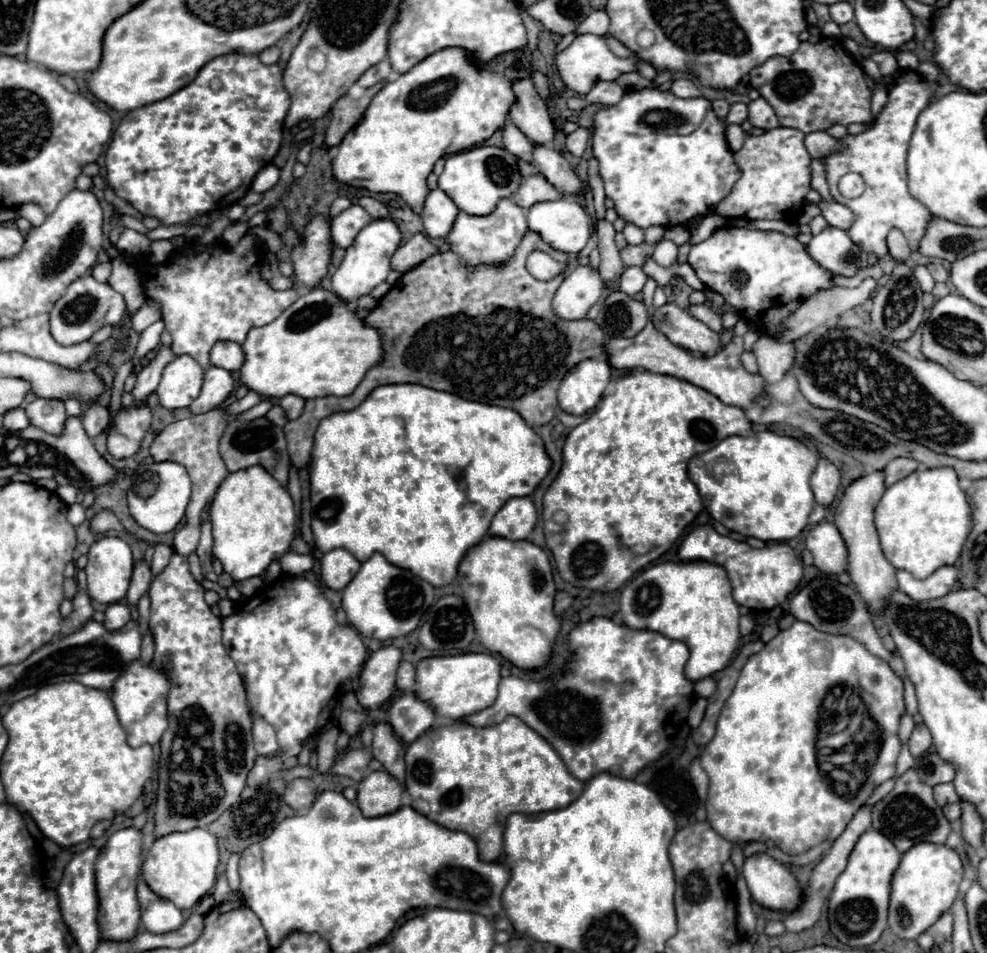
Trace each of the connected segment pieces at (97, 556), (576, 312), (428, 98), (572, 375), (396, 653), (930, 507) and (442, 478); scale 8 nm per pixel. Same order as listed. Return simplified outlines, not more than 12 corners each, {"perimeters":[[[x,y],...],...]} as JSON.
{"perimeters":[[[115,536],[87,554],[89,596],[103,604],[125,598],[133,554]],[[577,266],[559,286],[553,312],[585,318],[601,298],[599,272]],[[527,52],[431,54],[373,96],[335,180],[419,214],[445,154],[491,138]],[[605,358],[583,360],[563,378],[567,414],[597,406],[611,378]],[[375,650],[359,674],[357,700],[383,706],[395,690],[401,650]],[[953,468],[917,470],[875,508],[883,554],[927,578],[957,562],[971,506]],[[421,384],[325,418],[315,548],[447,586],[551,468],[511,408]]]}

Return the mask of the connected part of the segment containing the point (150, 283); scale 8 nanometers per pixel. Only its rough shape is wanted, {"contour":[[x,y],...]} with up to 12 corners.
{"contour":[[247,234],[149,266],[177,356],[203,368],[215,342],[281,316]]}

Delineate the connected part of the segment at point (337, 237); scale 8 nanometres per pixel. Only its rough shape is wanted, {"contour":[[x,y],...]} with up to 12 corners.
{"contour":[[353,204],[331,220],[331,238],[337,246],[353,244],[371,216]]}

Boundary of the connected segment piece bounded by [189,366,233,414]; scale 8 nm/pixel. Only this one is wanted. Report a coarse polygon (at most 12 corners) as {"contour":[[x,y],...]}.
{"contour":[[205,370],[201,394],[191,402],[193,414],[221,406],[233,390],[231,374]]}

